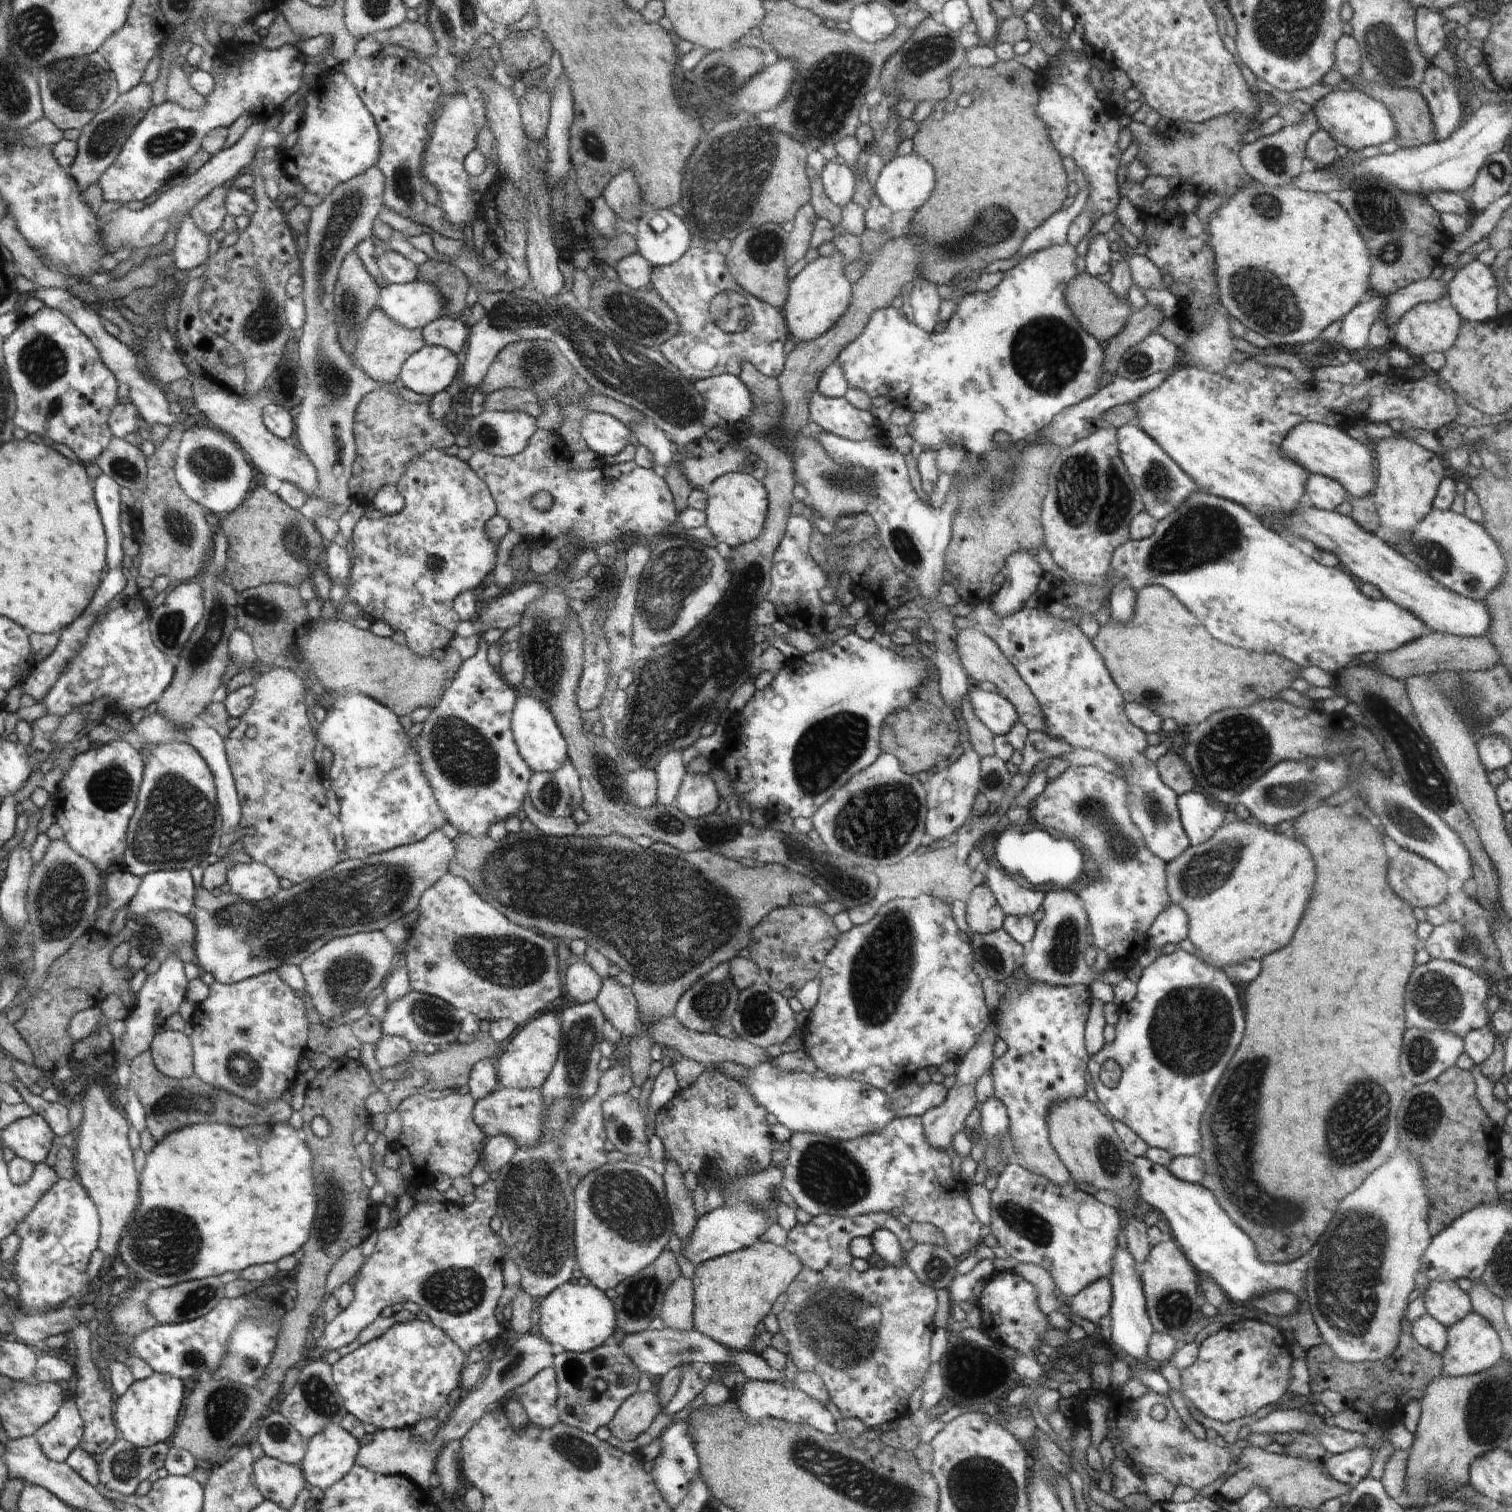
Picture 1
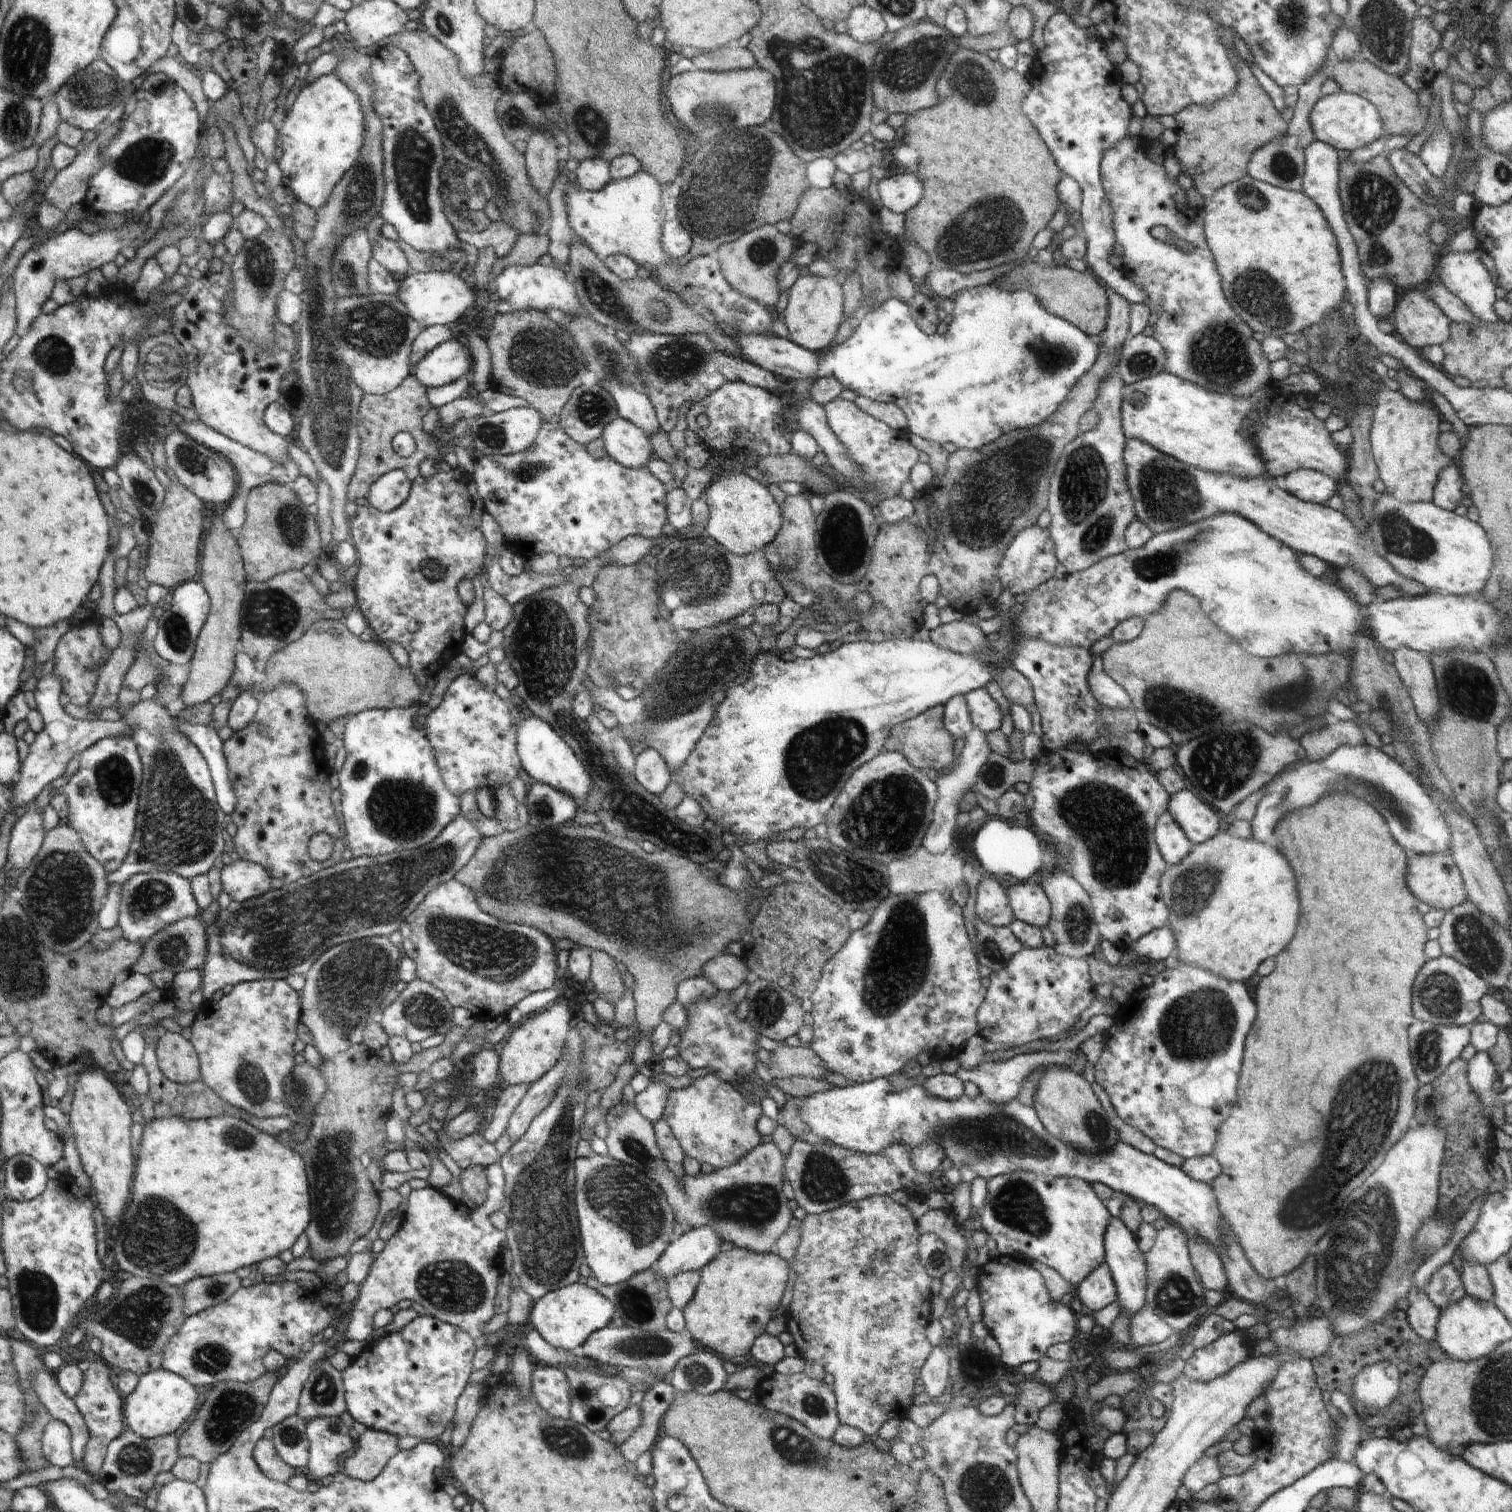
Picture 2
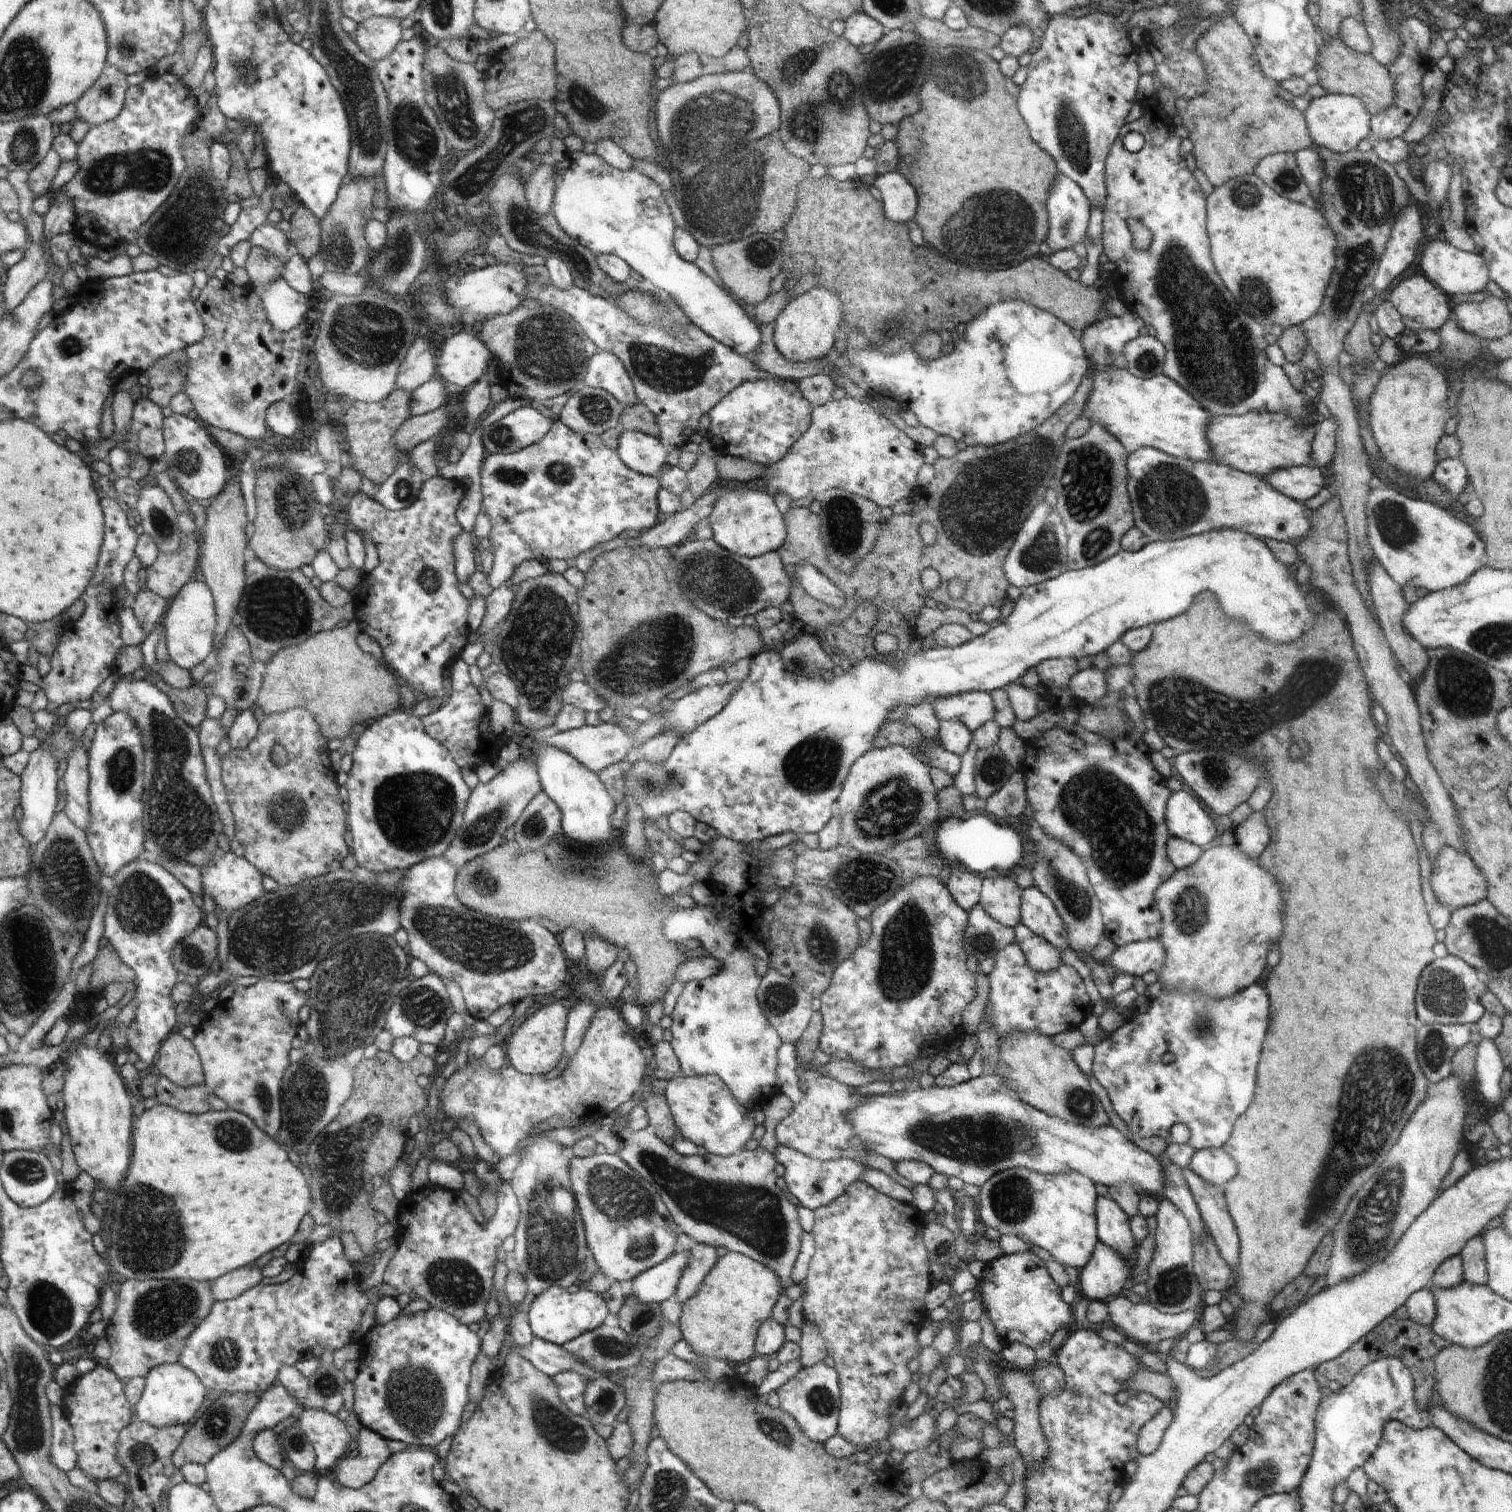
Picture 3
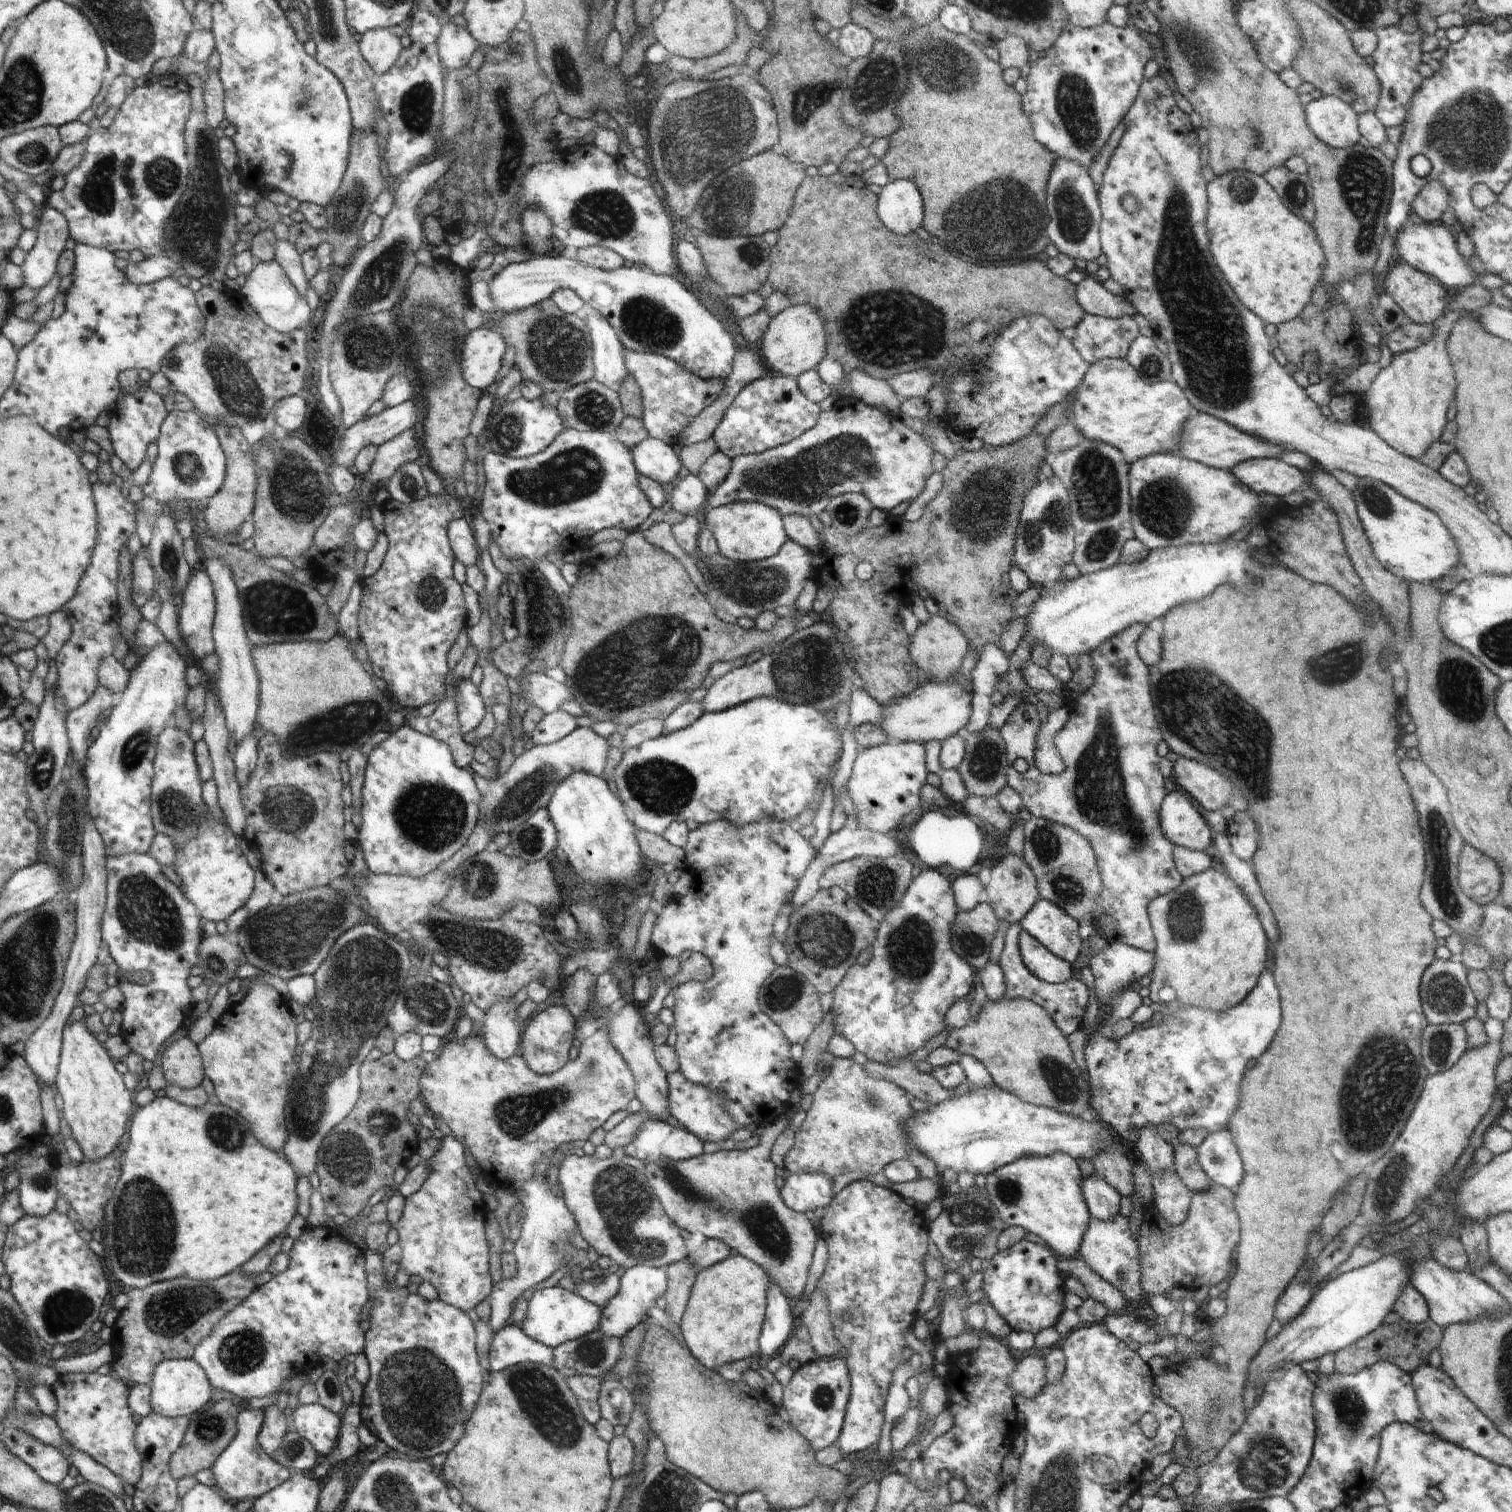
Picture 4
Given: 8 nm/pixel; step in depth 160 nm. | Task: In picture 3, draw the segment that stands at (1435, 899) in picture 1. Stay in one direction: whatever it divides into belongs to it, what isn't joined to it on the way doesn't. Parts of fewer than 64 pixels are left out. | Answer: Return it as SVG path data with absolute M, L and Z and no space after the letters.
M1446 845L1432 863L1431 887L1444 906L1457 909L1487 898L1487 880L1466 851Z

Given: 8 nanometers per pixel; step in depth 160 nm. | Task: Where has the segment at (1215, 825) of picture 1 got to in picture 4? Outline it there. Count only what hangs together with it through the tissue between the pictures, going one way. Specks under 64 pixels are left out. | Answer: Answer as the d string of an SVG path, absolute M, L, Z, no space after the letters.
M1179 791L1169 792L1159 810L1162 834L1173 844L1204 852L1213 841L1210 825Z

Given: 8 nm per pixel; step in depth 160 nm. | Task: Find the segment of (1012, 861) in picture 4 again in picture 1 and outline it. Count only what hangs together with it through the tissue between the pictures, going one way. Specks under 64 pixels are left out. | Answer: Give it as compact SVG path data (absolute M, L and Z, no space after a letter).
M984 883L976 885L970 893L969 900L965 904L965 917L968 928L974 933L988 934L1002 929L1007 915L996 902L990 887Z

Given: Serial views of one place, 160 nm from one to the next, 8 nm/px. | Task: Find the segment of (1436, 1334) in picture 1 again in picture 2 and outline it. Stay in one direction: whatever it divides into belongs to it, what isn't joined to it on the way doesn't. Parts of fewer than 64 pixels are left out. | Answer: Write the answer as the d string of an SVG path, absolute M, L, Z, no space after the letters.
M1413 1284L1407 1292L1406 1298L1409 1300L1409 1308L1406 1311L1407 1319L1414 1332L1426 1340L1435 1340L1436 1325L1441 1310L1416 1284Z

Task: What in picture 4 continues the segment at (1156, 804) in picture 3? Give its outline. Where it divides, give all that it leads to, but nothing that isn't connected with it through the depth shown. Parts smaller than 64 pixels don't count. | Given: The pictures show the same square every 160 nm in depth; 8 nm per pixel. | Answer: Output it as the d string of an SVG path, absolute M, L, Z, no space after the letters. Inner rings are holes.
M1144 623L1127 626L1089 654L1095 666L1094 682L1075 698L1066 698L1063 702L1062 707L1067 710L1069 717L1054 739L1063 762L1063 769L1058 774L1044 774L1035 765L1036 739L1042 724L1037 704L1030 701L1020 703L1001 724L999 731L1009 762L1007 785L1021 796L1023 806L1026 806L1032 817L1077 830L1091 842L1103 882L1092 918L1093 924L1104 931L1109 942L1124 943L1152 953L1157 942L1147 911L1148 903L1180 886L1184 878L1173 861L1175 845L1162 834L1159 823L1159 810L1163 798L1168 794L1158 767L1161 758L1156 753L1156 746L1163 741L1163 736L1151 699L1149 668L1137 654L1138 639L1147 626ZM1018 758L1024 758L1030 766L1023 774L1012 767Z

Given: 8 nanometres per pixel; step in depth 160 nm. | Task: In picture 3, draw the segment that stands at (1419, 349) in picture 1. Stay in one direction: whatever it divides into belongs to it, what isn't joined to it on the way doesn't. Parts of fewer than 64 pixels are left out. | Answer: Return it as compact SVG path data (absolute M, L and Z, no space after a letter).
M1412 274L1390 289L1389 300L1398 310L1406 329L1418 333L1421 330L1438 330L1450 318L1452 299L1425 275Z

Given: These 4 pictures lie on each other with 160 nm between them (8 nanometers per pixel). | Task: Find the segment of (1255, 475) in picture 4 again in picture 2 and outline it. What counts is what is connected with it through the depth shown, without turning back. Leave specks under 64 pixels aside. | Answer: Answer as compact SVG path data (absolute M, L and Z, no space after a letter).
M1298 469L1279 477L1277 482L1287 493L1317 505L1338 493L1338 482L1316 469Z

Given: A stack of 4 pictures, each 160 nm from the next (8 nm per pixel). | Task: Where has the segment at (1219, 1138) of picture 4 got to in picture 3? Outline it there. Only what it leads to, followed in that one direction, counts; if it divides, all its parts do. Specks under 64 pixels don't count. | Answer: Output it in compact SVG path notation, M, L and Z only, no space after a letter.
M1223 1146L1195 1151L1188 1167L1206 1182L1223 1188L1238 1172L1236 1162L1230 1158L1230 1154L1226 1154Z

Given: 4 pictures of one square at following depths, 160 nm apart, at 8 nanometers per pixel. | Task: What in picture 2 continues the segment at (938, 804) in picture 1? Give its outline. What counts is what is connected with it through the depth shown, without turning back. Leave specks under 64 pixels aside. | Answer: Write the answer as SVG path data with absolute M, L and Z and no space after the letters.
M974 727L971 733L965 738L959 761L955 763L955 766L950 772L943 772L937 780L938 800L937 804L934 805L934 820L929 826L929 832L925 834L922 844L928 852L932 854L946 852L950 848L950 844L954 840L954 834L952 832L956 828L956 816L959 814L957 804L962 798L962 795L970 788L973 788L978 771L990 753L991 750L987 741L987 733L983 733L978 727Z

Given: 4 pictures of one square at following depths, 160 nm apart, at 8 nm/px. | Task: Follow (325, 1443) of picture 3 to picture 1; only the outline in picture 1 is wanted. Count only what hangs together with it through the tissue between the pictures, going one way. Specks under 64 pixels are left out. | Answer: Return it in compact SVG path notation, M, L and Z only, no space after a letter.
M328 1425L324 1433L315 1434L307 1440L308 1452L300 1467L305 1475L305 1482L309 1488L316 1486L326 1490L337 1484L342 1477L352 1469L358 1453L356 1438L352 1438L342 1425Z

